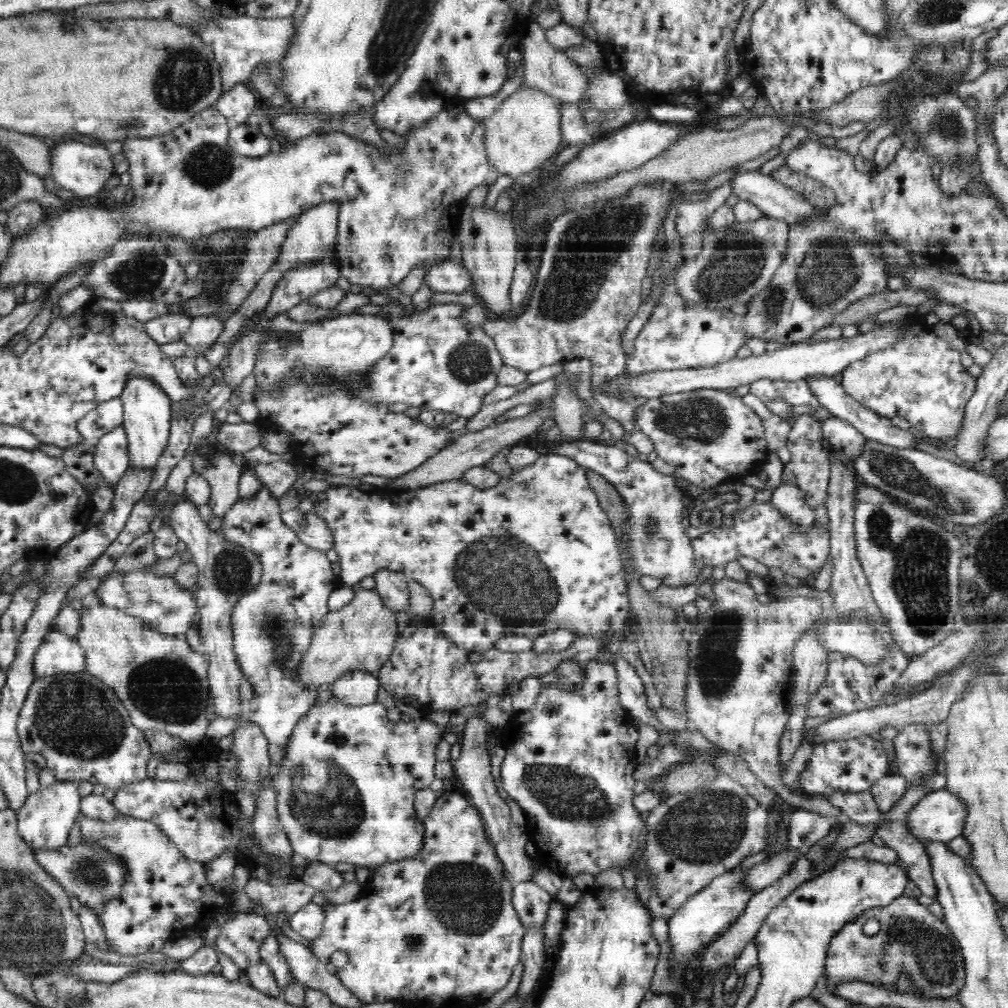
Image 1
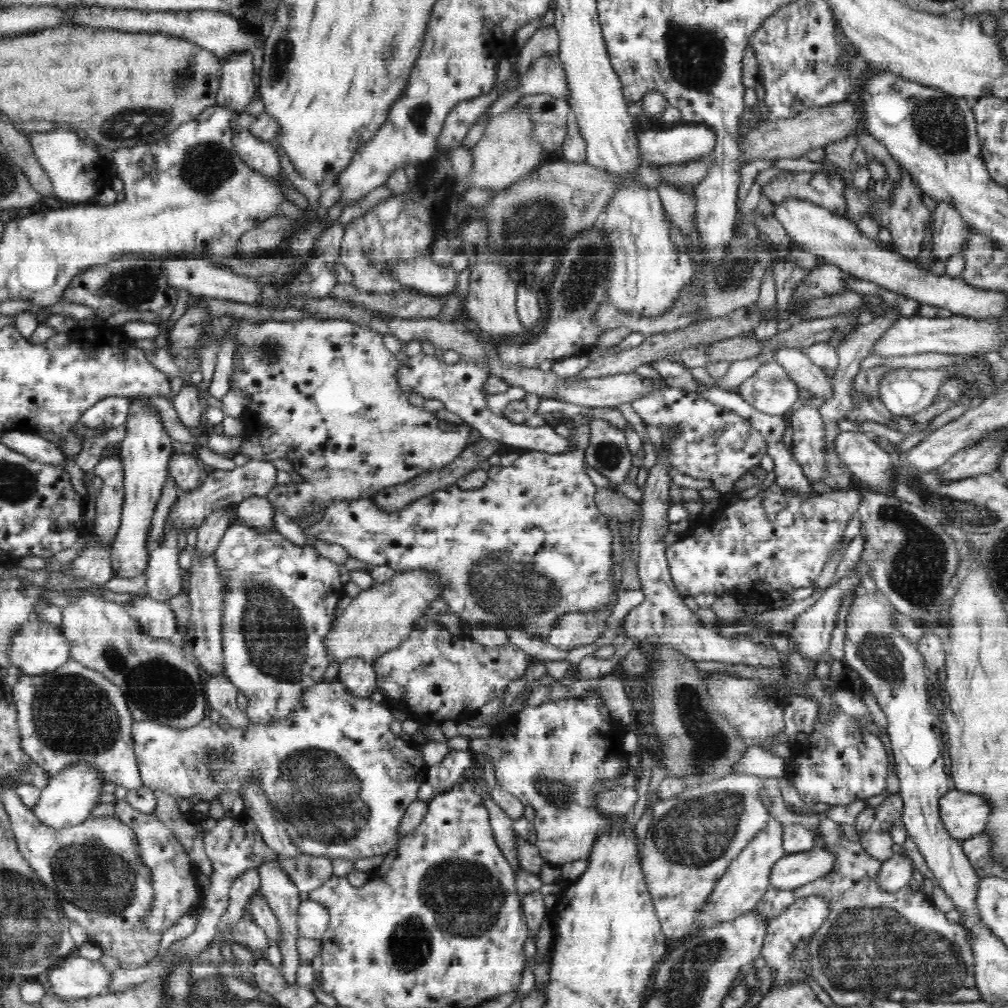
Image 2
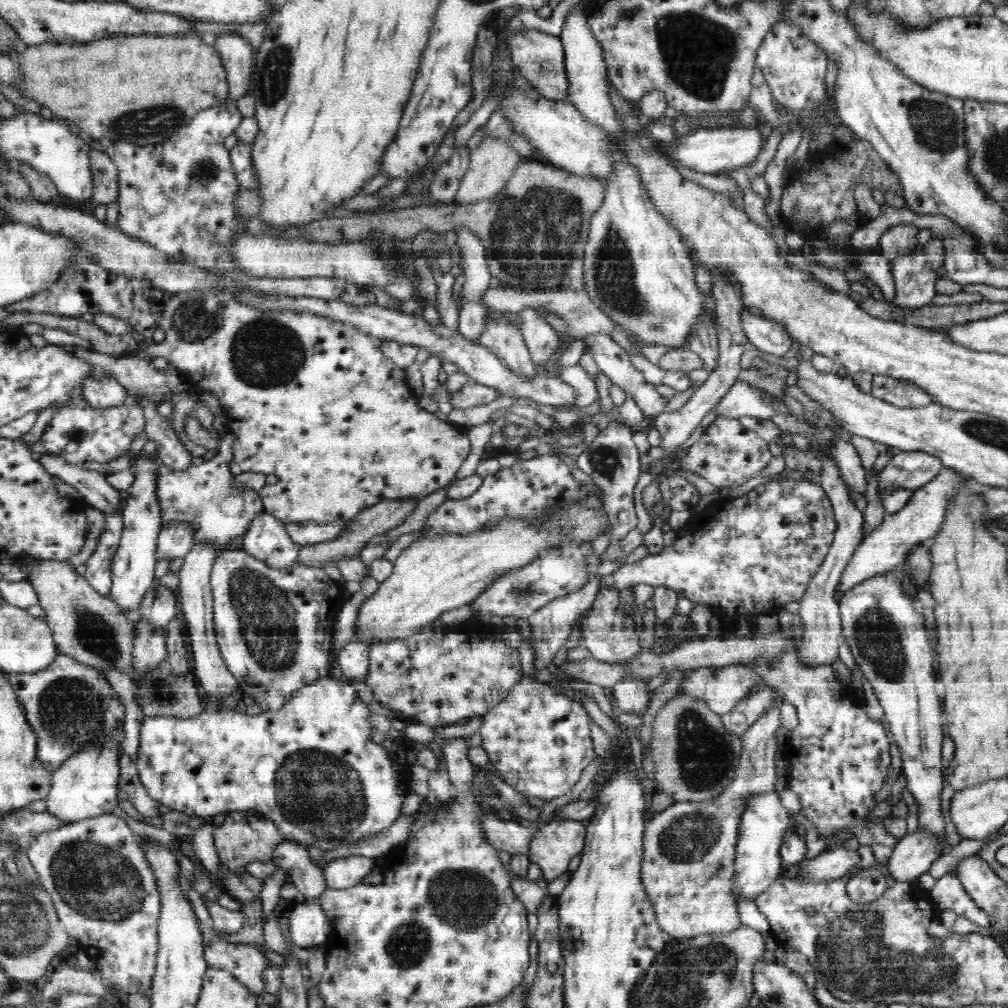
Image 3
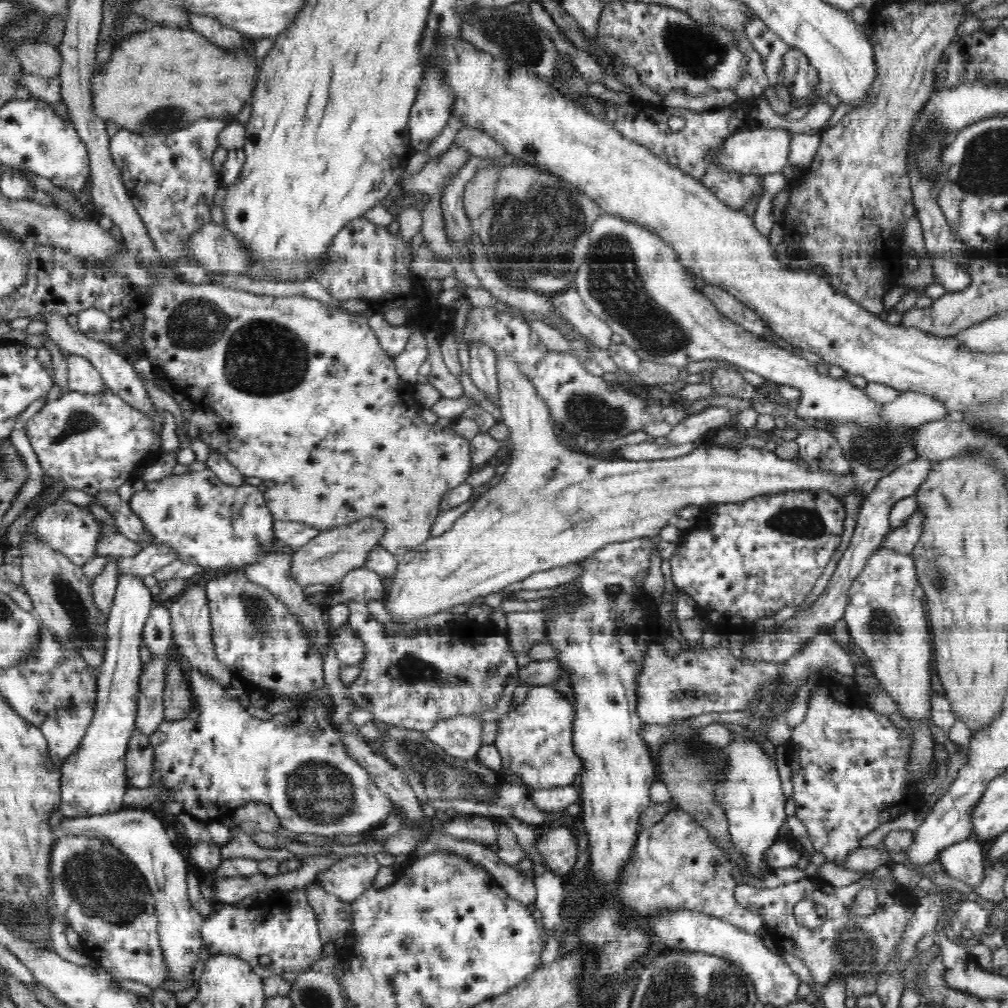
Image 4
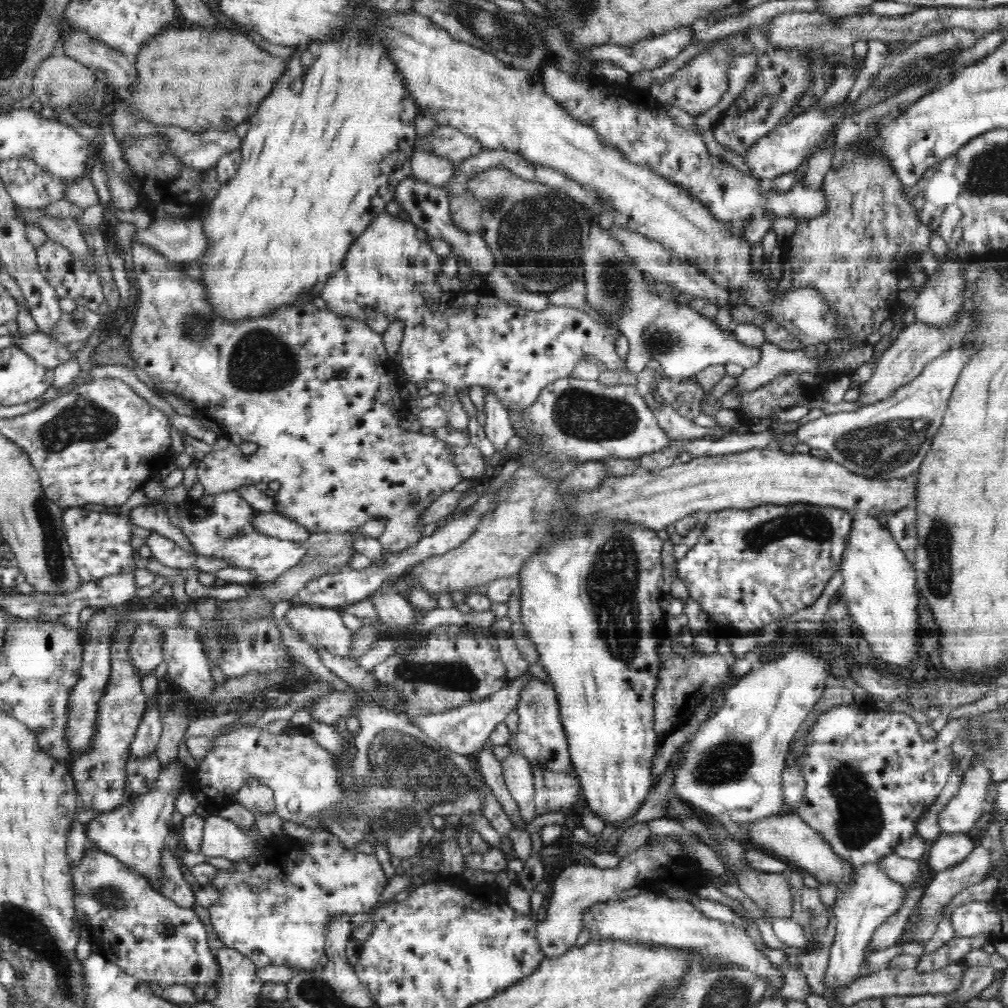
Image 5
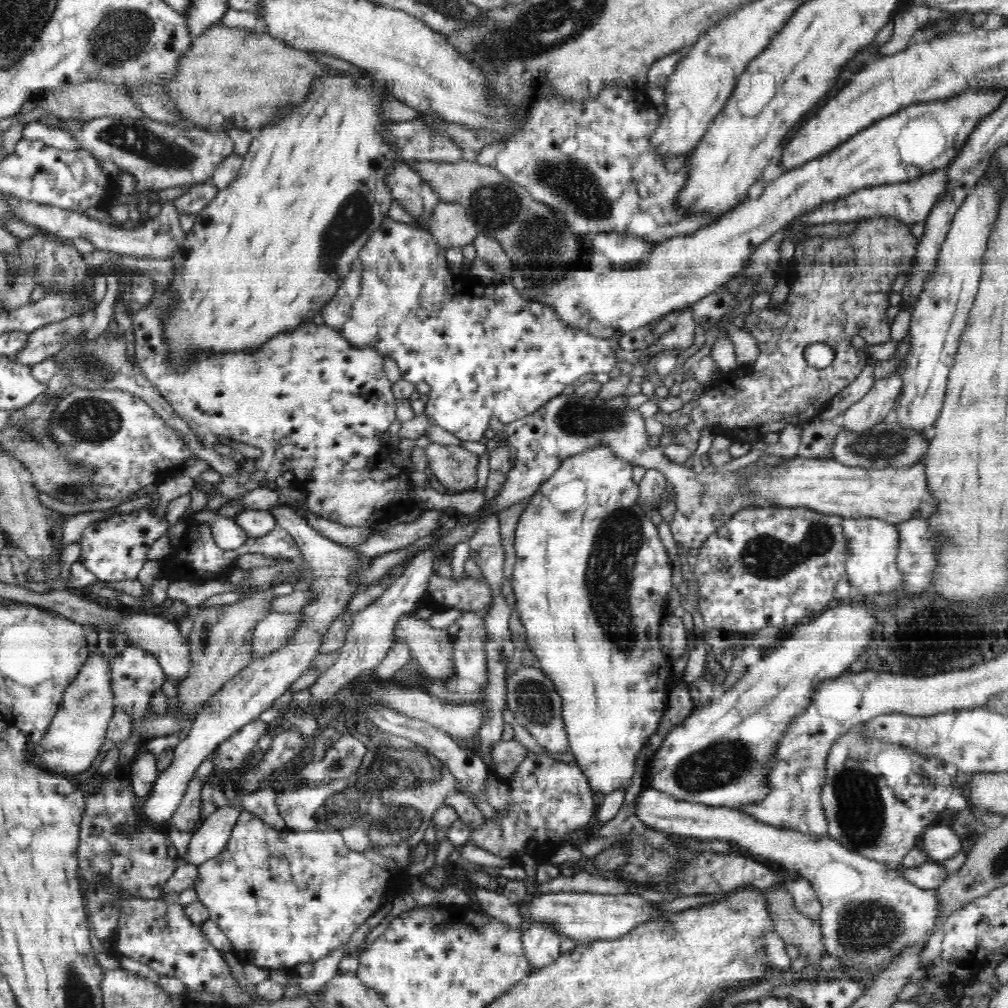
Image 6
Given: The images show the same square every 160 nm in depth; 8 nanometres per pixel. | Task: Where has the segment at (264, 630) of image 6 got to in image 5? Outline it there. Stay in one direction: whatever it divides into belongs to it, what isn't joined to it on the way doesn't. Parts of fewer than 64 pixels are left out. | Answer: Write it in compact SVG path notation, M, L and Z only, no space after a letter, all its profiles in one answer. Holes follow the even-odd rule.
M295 605L286 612L286 623L300 633L302 641L324 648L335 657L348 657L353 632L344 625L340 613L340 608Z

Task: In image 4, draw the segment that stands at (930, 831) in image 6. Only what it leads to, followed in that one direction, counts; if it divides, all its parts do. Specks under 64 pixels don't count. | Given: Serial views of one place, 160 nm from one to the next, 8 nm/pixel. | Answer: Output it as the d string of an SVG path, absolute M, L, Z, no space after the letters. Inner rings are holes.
M969 837L946 846L938 854L938 861L950 876L974 888L986 876L984 849L985 844L979 843L974 837Z

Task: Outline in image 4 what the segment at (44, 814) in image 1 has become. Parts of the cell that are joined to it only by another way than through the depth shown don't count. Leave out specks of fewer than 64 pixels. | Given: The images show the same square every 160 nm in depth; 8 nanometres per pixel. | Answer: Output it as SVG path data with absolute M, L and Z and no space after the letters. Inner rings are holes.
M122 573L107 618L104 666L98 670L97 698L92 722L76 752L59 768L61 773L61 812L67 818L111 814L122 809L124 793L130 787L125 756L136 728L138 692L143 670L140 640L154 607L150 589L138 575Z

